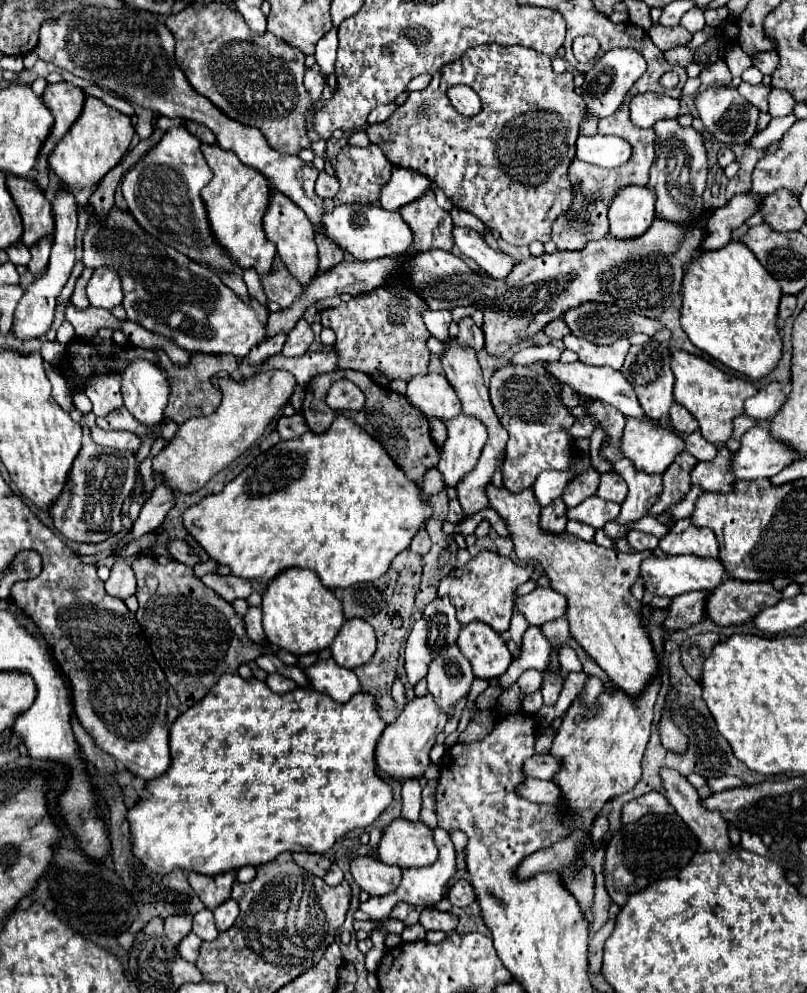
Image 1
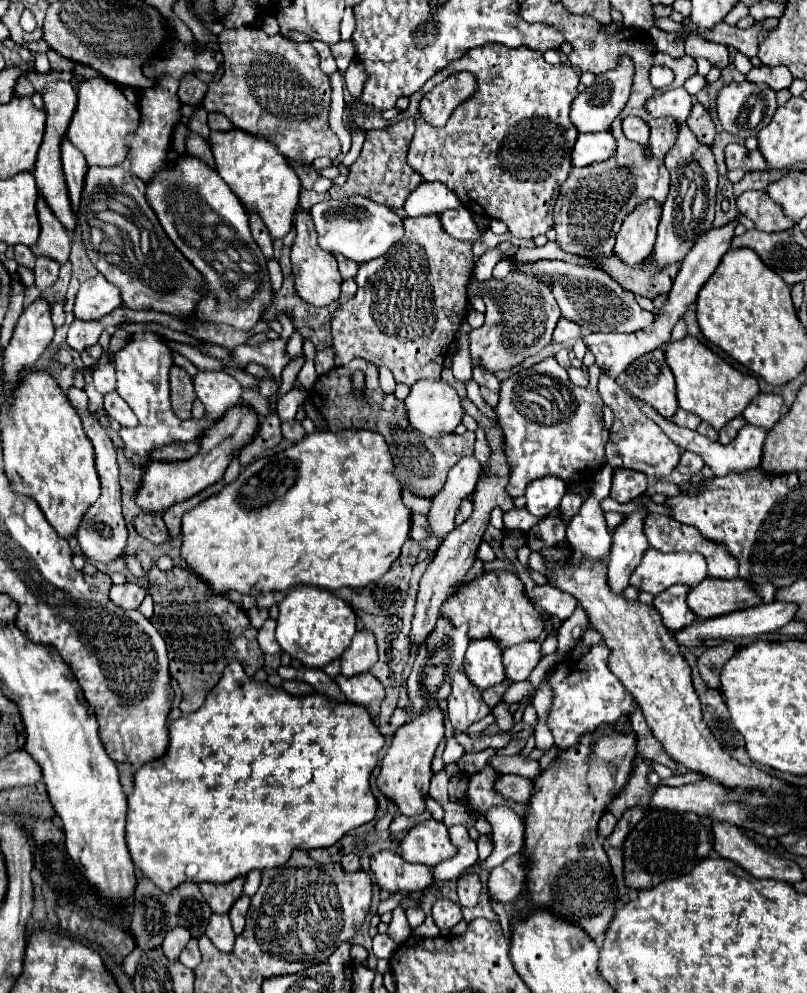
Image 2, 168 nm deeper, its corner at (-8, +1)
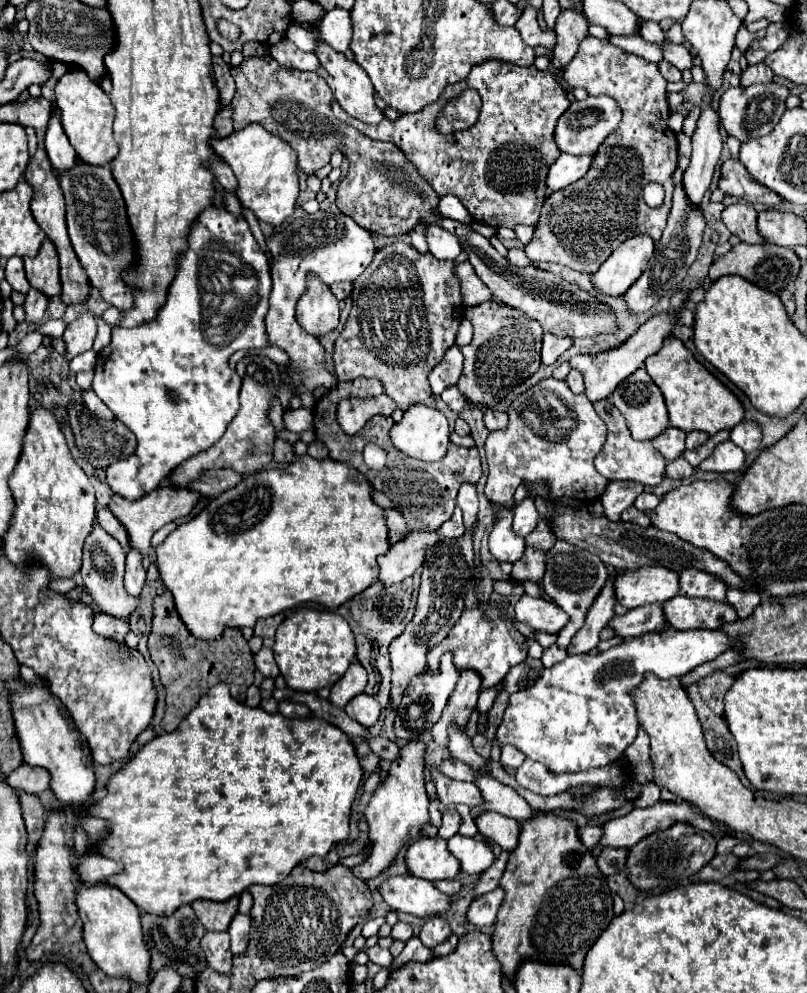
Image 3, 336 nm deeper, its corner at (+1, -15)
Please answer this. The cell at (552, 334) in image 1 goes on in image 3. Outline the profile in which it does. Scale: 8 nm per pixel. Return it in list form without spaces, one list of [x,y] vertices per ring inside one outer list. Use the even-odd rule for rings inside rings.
[[[544,334],[542,364],[554,364],[570,346],[572,346],[572,338],[558,338],[552,334]]]

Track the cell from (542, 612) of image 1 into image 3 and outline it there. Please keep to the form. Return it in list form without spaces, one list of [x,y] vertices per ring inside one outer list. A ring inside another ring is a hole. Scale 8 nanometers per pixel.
[[[524,594],[516,602],[516,620],[532,626],[534,630],[558,634],[568,624],[568,614],[554,602],[546,602],[542,598],[532,598]]]

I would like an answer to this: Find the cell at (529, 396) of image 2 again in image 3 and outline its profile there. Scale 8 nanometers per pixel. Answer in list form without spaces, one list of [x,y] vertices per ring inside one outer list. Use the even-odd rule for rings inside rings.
[[[546,378],[520,394],[508,410],[508,428],[490,432],[486,458],[490,466],[486,498],[508,510],[514,508],[514,492],[524,482],[544,484],[552,500],[568,496],[582,502],[598,500],[608,480],[594,470],[594,458],[606,440],[606,424],[586,396],[576,396],[560,380]]]

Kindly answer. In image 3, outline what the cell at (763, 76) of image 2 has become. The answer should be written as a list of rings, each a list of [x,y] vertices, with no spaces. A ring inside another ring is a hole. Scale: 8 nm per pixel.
[[[760,62],[760,64],[756,64],[756,66],[748,66],[748,68],[742,72],[740,84],[742,84],[742,86],[752,86],[752,84],[768,84],[768,82],[772,82],[772,78],[774,78],[772,70]]]

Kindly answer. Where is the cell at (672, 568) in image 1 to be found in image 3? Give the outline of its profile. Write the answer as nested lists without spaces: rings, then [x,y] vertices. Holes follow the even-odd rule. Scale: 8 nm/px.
[[[640,568],[640,572],[622,572],[614,582],[616,598],[626,608],[652,602],[668,602],[680,594],[678,574],[668,568]]]

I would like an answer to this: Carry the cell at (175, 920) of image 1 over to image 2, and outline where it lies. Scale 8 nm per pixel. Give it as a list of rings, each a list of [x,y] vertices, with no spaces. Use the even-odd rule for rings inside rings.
[[[173,928],[173,932],[169,932],[169,936],[165,936],[163,946],[161,946],[167,960],[177,962],[181,950],[187,946],[189,940],[191,940],[191,936],[189,936],[189,932],[185,932],[185,928]]]

